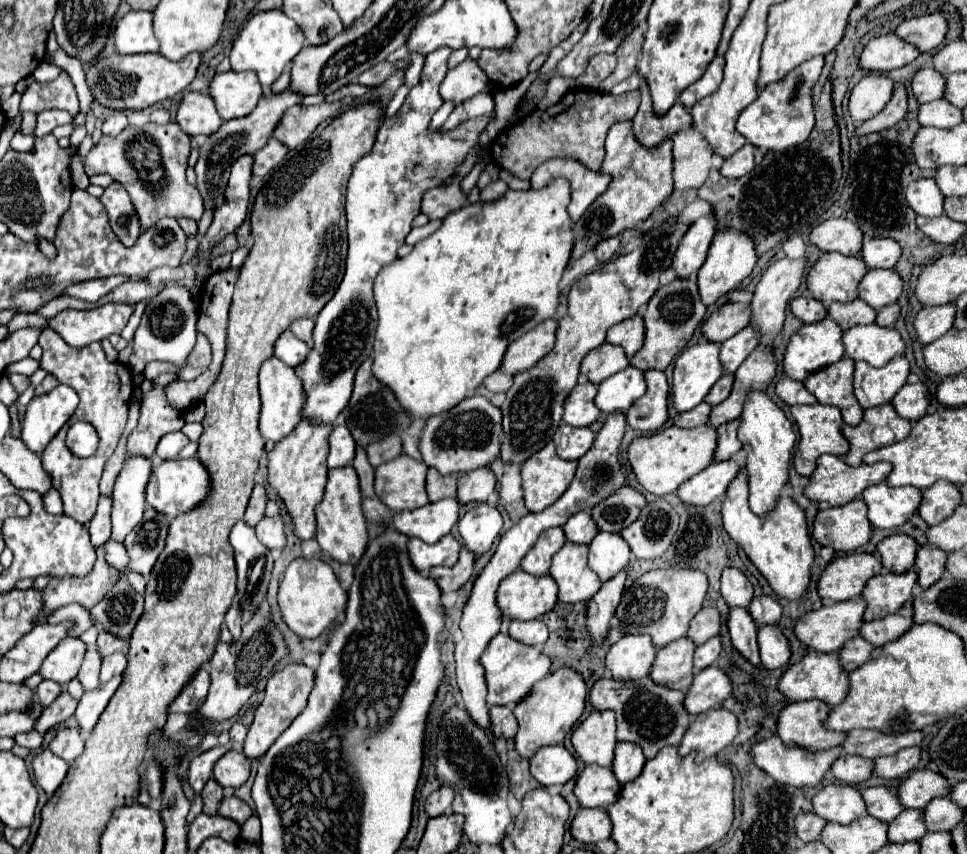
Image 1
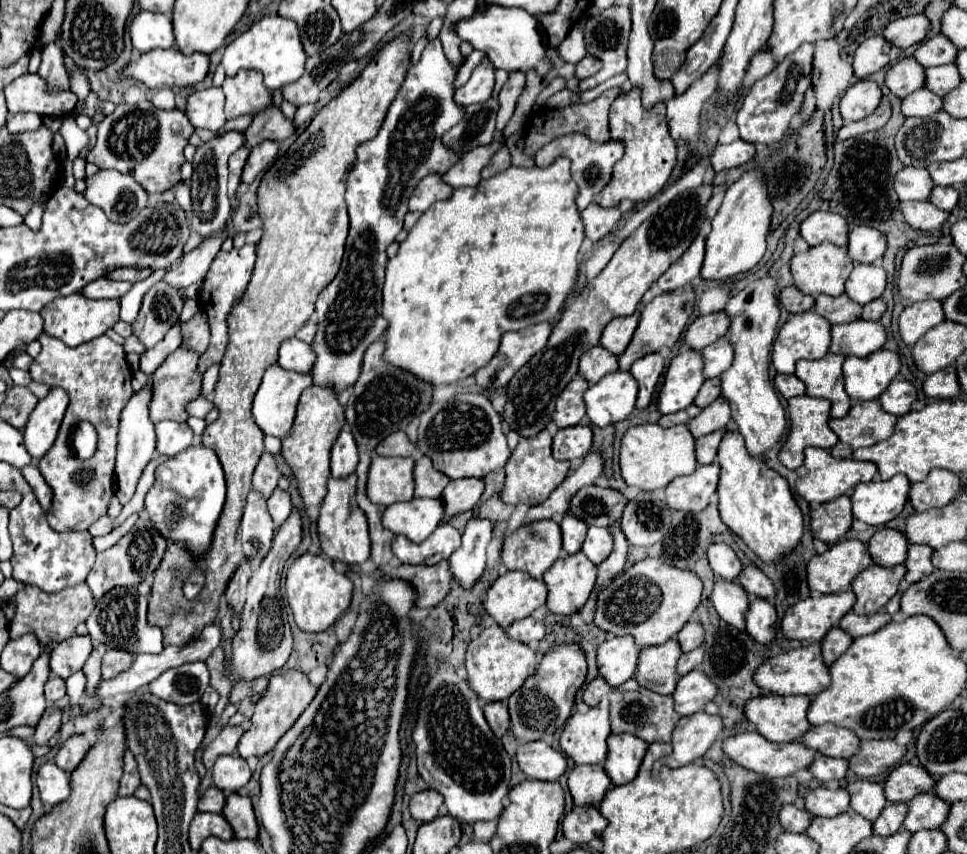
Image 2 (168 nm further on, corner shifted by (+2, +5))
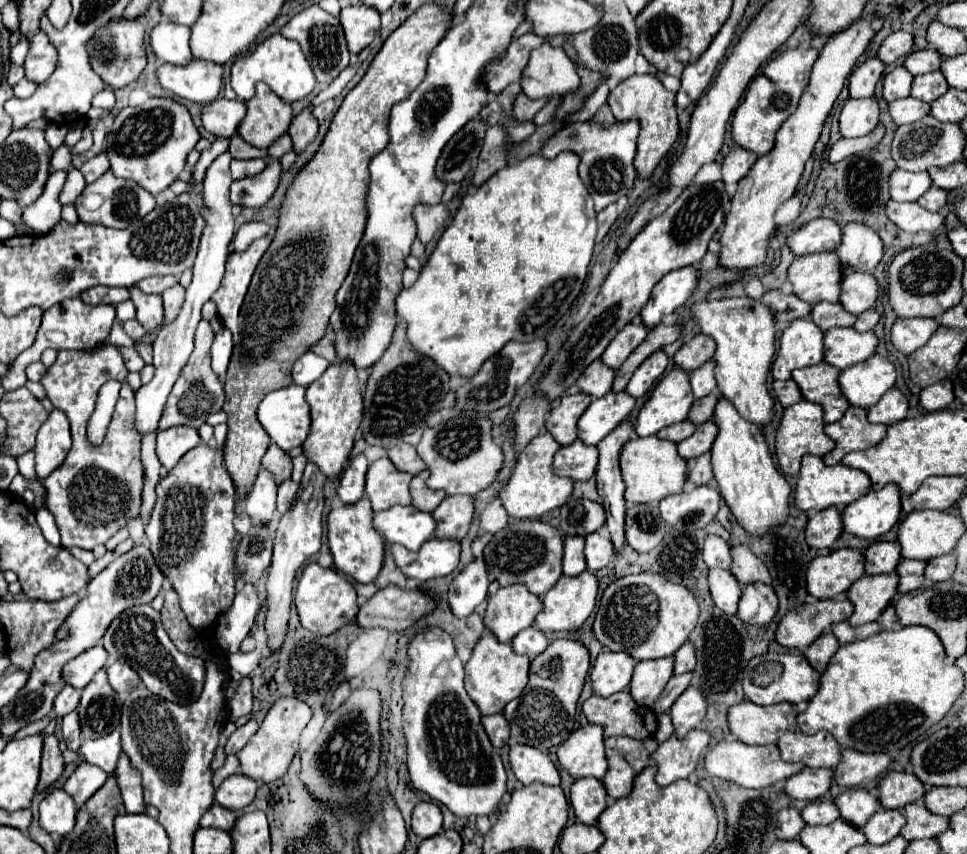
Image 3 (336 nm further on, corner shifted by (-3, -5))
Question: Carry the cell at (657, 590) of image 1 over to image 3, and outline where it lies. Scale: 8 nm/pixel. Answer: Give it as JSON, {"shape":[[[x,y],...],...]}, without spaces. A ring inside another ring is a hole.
{"shape":[[[638,573],[616,579],[600,599],[594,619],[598,641],[610,651],[626,651],[636,661],[674,655],[698,623],[698,601],[690,589],[668,581],[664,575]]]}

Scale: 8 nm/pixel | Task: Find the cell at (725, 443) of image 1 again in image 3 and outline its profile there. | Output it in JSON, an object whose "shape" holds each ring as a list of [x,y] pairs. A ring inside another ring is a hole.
{"shape":[[[704,453],[702,457],[690,459],[690,461],[688,461],[688,469],[690,469],[688,479],[690,479],[694,485],[706,485],[706,483],[710,483],[710,481],[714,479],[710,453]]]}

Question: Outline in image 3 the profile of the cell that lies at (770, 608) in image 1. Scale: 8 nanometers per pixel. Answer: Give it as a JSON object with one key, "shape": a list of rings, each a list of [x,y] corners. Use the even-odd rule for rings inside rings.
{"shape":[[[732,545],[732,575],[738,579],[740,585],[750,583],[764,583],[770,585],[770,573],[764,567],[764,563],[744,545]]]}

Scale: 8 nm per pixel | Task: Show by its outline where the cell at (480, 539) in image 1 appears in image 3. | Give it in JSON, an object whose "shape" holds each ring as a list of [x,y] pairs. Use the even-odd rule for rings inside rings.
{"shape":[[[484,559],[470,561],[450,583],[448,603],[456,617],[468,617],[488,597],[488,573]]]}

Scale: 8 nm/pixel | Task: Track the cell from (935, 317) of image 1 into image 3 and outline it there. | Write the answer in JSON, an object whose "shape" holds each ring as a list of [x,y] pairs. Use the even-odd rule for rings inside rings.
{"shape":[[[898,319],[892,327],[892,343],[900,353],[910,355],[926,345],[938,327],[936,319]]]}

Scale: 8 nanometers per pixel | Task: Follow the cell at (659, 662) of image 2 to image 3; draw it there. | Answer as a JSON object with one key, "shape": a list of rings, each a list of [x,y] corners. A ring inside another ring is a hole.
{"shape":[[[674,657],[638,661],[630,683],[630,695],[634,697],[634,701],[638,701],[638,705],[652,707],[662,695],[662,689],[666,681],[672,677],[672,673],[674,673]]]}

